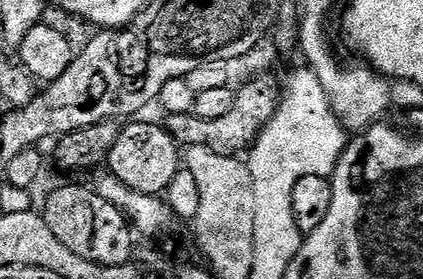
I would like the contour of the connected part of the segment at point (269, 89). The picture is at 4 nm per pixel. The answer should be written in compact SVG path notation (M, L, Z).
M256 78L251 80L248 84L243 85L241 89L241 99L236 103L234 110L217 120L206 120L197 115L174 116L170 117L169 131L175 137L180 145L190 146L196 144L197 146L205 146L214 152L222 152L224 154L239 154L243 147L246 149L255 143L256 137L260 133L260 129L270 122L274 113L278 110L281 99L281 84L275 80L263 80L267 78Z

